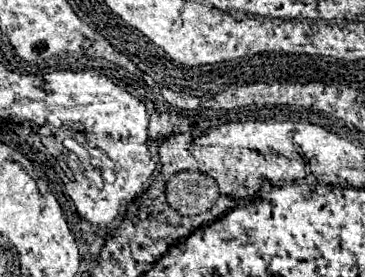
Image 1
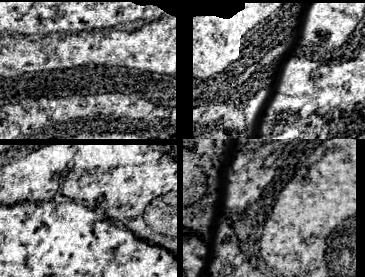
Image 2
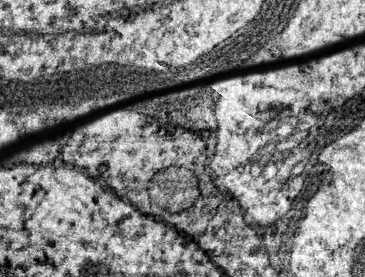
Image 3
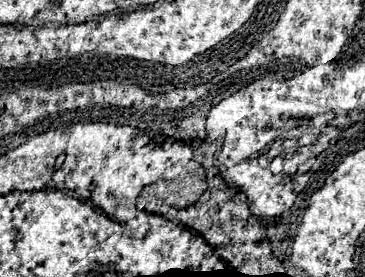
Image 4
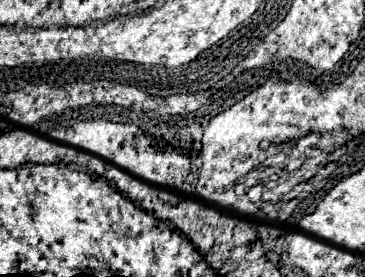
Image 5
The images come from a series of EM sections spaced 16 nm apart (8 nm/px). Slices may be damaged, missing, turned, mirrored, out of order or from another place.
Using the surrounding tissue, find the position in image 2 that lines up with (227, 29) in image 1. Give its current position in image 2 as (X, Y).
(146, 42)

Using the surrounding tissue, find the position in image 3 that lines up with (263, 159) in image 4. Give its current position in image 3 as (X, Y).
(254, 165)

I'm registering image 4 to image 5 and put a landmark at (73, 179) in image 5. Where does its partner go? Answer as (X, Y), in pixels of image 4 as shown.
(60, 204)

